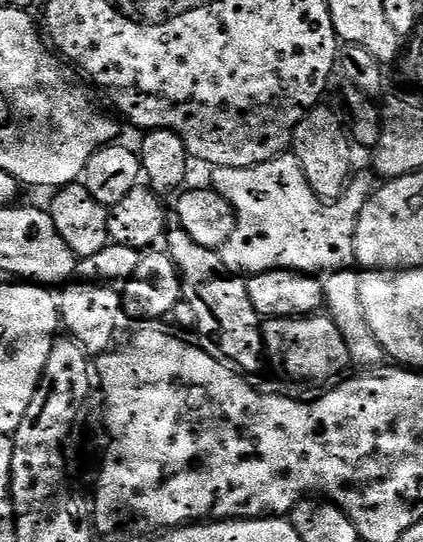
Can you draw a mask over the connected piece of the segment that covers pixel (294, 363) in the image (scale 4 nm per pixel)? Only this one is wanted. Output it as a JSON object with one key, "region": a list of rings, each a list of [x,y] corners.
{"region":[[[327,314],[291,320],[265,319],[262,331],[267,359],[271,363],[273,360],[290,379],[297,380],[300,384],[328,386],[337,378],[343,377],[347,373],[344,371],[350,368],[346,342],[342,342],[338,326],[334,326],[334,322]]]}

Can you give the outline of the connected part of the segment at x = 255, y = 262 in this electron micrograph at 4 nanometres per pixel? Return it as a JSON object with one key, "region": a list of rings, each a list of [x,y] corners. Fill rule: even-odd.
{"region":[[[281,154],[249,168],[212,168],[211,187],[227,198],[236,212],[234,234],[219,249],[228,271],[251,278],[264,272],[331,274],[351,269],[358,218],[374,191],[373,173],[358,172],[349,179],[343,194],[329,202],[314,194],[298,158],[291,154]],[[320,247],[332,252],[312,252]]]}

